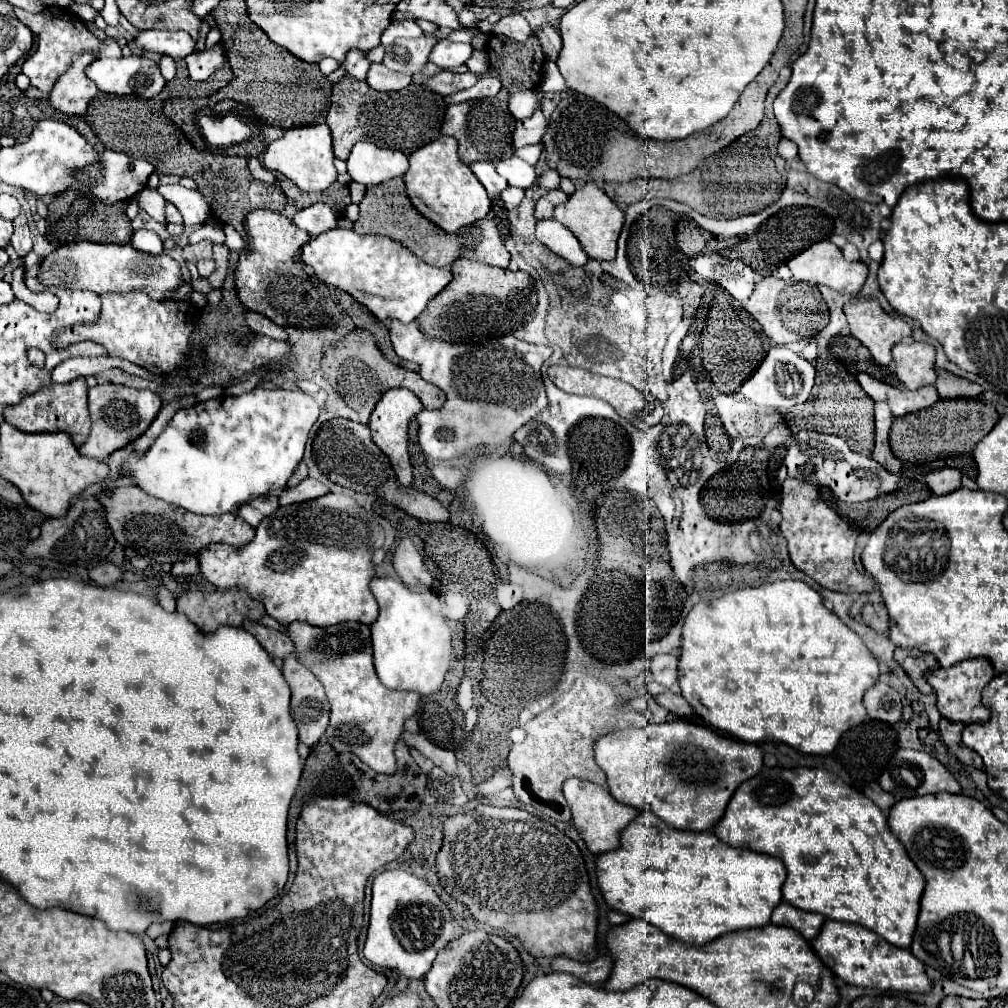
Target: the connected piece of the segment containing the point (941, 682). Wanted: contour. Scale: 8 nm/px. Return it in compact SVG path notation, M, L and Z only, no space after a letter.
M975 657L975 659L965 659L953 667L939 667L931 673L927 673L929 685L937 693L937 707L943 717L951 721L961 721L961 723L975 723L975 721L987 721L991 717L989 709L983 707L981 701L981 691L983 687L995 677L995 669L987 657Z

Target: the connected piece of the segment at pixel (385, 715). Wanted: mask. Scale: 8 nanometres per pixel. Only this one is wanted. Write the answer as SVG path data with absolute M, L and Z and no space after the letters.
M291 623L287 627L295 643L299 661L323 683L331 703L331 721L327 741L337 753L355 753L377 773L393 775L397 771L395 745L403 735L403 723L419 709L417 693L395 693L387 689L373 667L371 631L361 623L341 623L335 627L313 627L309 623Z

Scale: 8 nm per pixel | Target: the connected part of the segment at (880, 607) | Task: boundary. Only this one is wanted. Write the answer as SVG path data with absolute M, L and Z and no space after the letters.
M875 587L867 595L867 601L865 601L865 607L863 607L863 621L871 629L875 629L877 633L887 633L887 629L889 629L889 615L887 615L885 603L881 603L881 601L883 601L881 591Z

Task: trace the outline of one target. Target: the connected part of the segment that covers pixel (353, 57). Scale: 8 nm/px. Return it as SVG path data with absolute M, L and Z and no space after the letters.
M355 49L355 51L347 53L347 61L343 61L343 65L345 65L345 69L347 69L349 75L353 75L359 81L363 81L367 77L367 71L371 67L371 61L367 59L367 53L365 51Z

